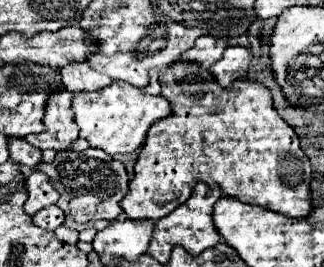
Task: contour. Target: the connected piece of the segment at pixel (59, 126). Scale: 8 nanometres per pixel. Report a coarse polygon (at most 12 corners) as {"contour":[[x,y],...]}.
{"contour":[[72,92],[48,94],[44,132],[26,140],[40,148],[64,150],[78,138]]}

